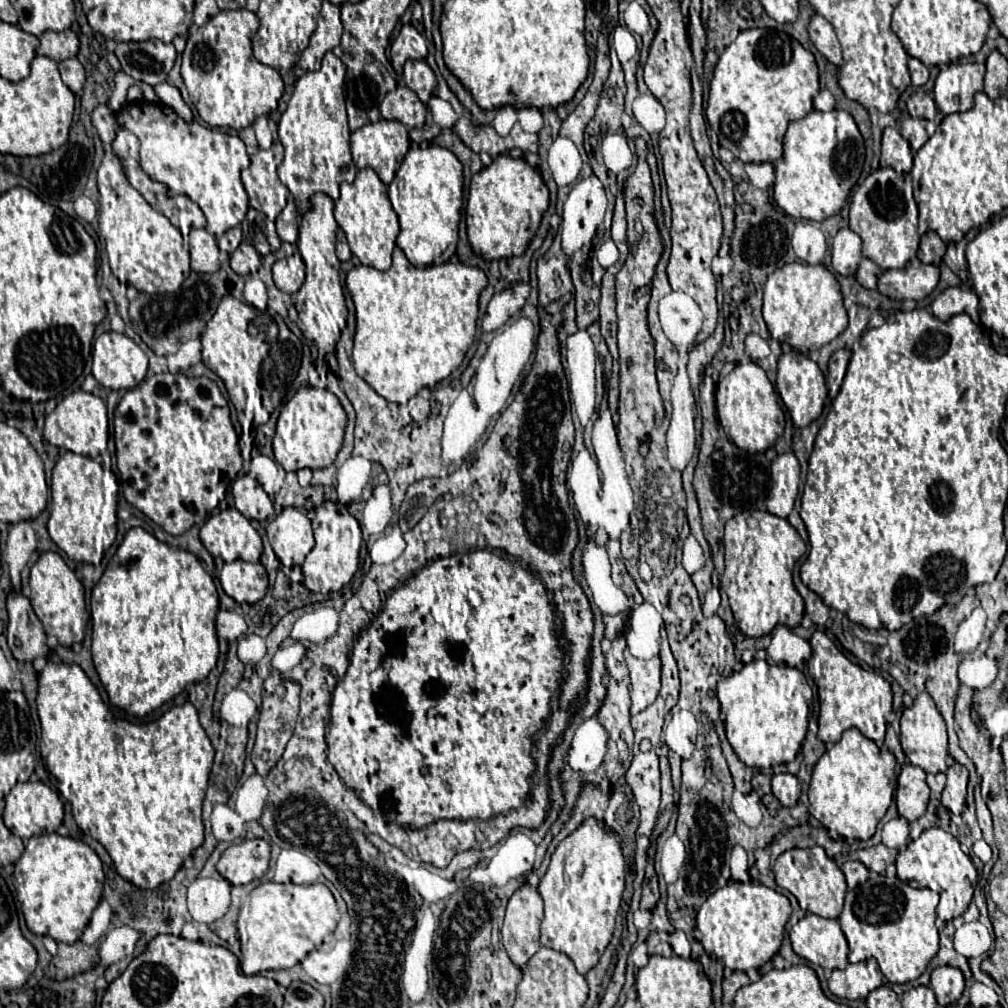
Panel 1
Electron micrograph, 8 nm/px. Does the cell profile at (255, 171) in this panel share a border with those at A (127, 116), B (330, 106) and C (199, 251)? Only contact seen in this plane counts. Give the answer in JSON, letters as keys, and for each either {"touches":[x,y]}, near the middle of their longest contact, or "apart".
{"A":{"touches":[242,181]},"B":{"touches":[277,168]},"C":"apart"}

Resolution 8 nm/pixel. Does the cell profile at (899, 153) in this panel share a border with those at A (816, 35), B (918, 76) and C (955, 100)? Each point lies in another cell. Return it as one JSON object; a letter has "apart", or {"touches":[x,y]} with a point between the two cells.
{"A":"apart","B":"apart","C":"apart"}

